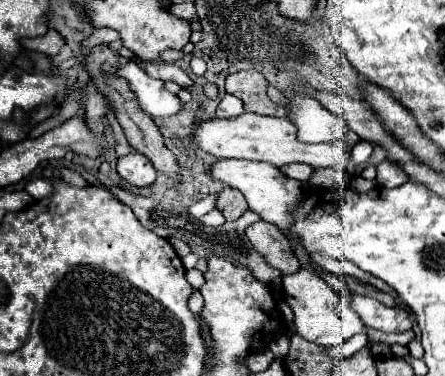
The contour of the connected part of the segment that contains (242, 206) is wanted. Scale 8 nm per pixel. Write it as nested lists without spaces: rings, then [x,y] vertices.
[[[227,186],[219,194],[215,208],[225,216],[227,222],[235,222],[247,210],[247,202],[245,202],[245,198],[239,190],[233,190],[233,188]]]

